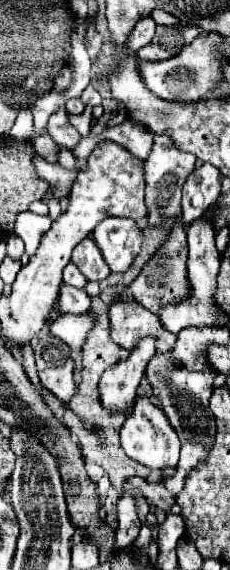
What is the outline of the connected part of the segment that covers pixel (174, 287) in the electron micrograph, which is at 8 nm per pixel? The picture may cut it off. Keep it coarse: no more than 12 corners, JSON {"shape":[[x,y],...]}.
{"shape":[[186,228],[168,240],[130,284],[158,314],[188,296]]}

